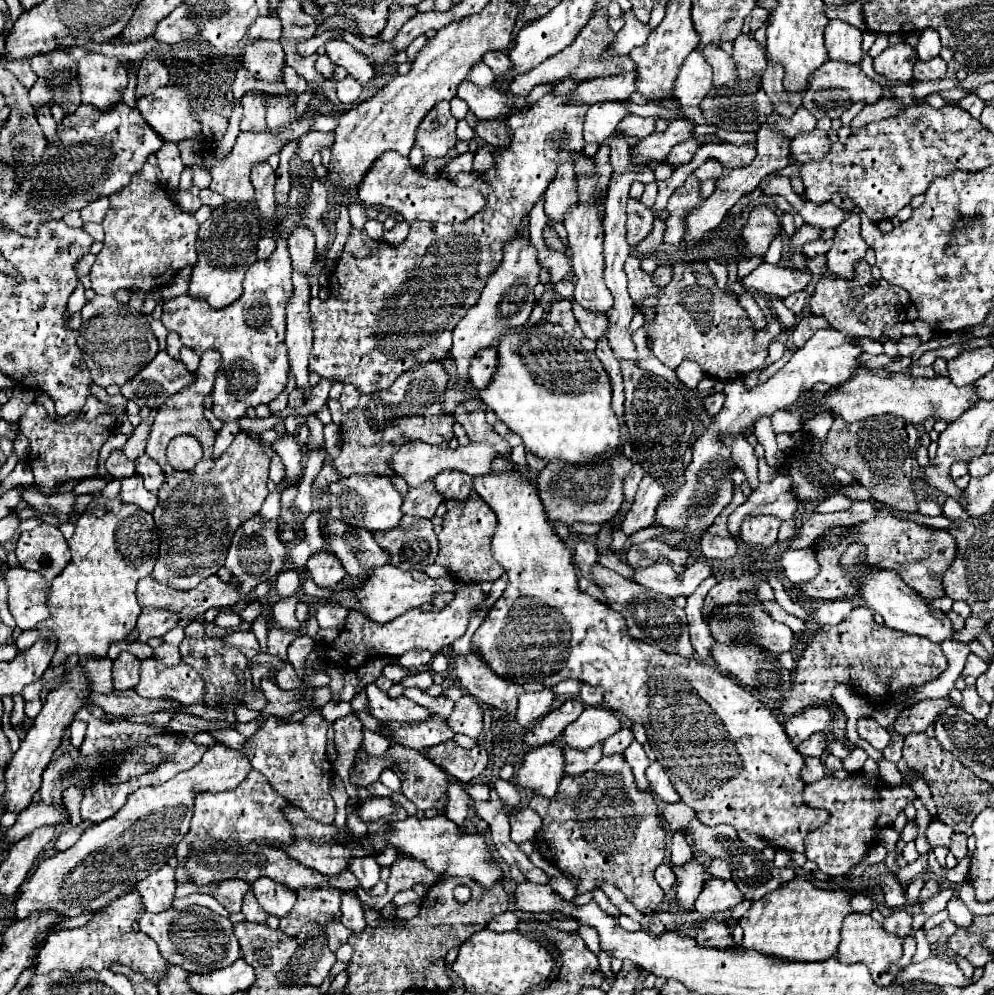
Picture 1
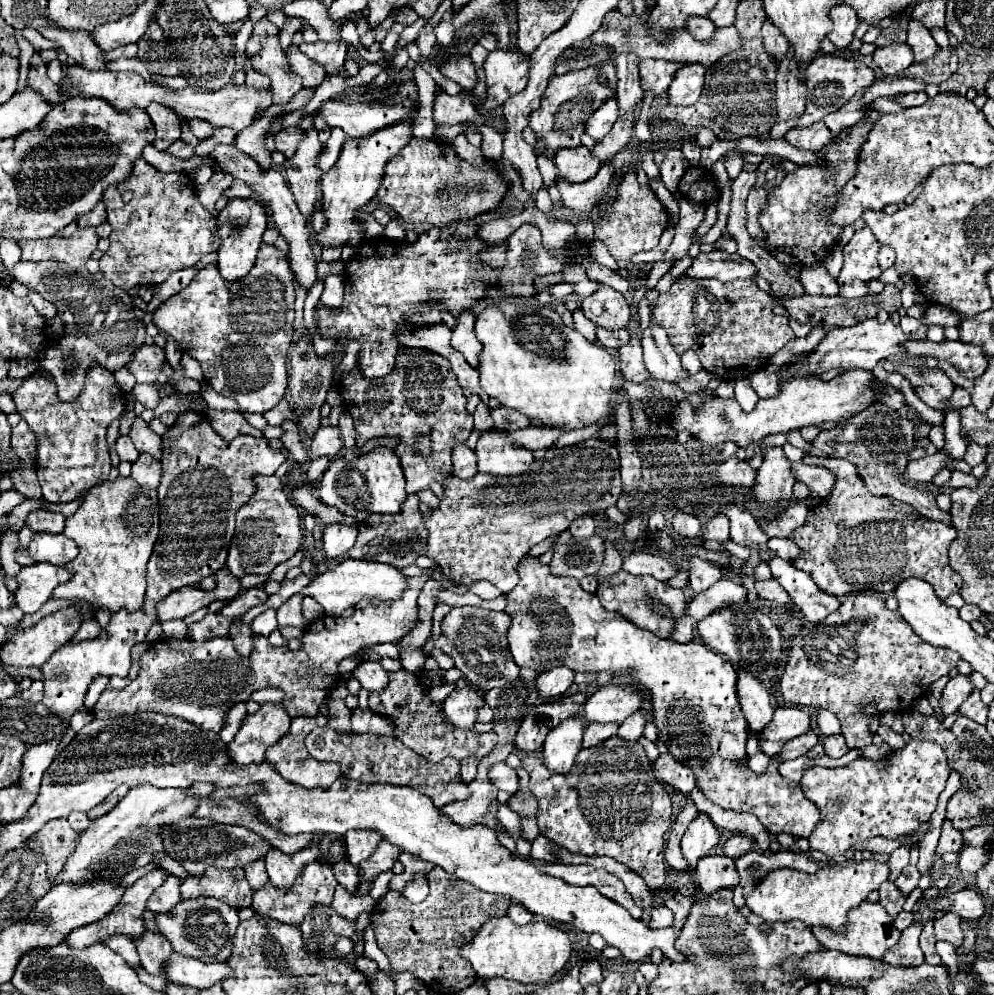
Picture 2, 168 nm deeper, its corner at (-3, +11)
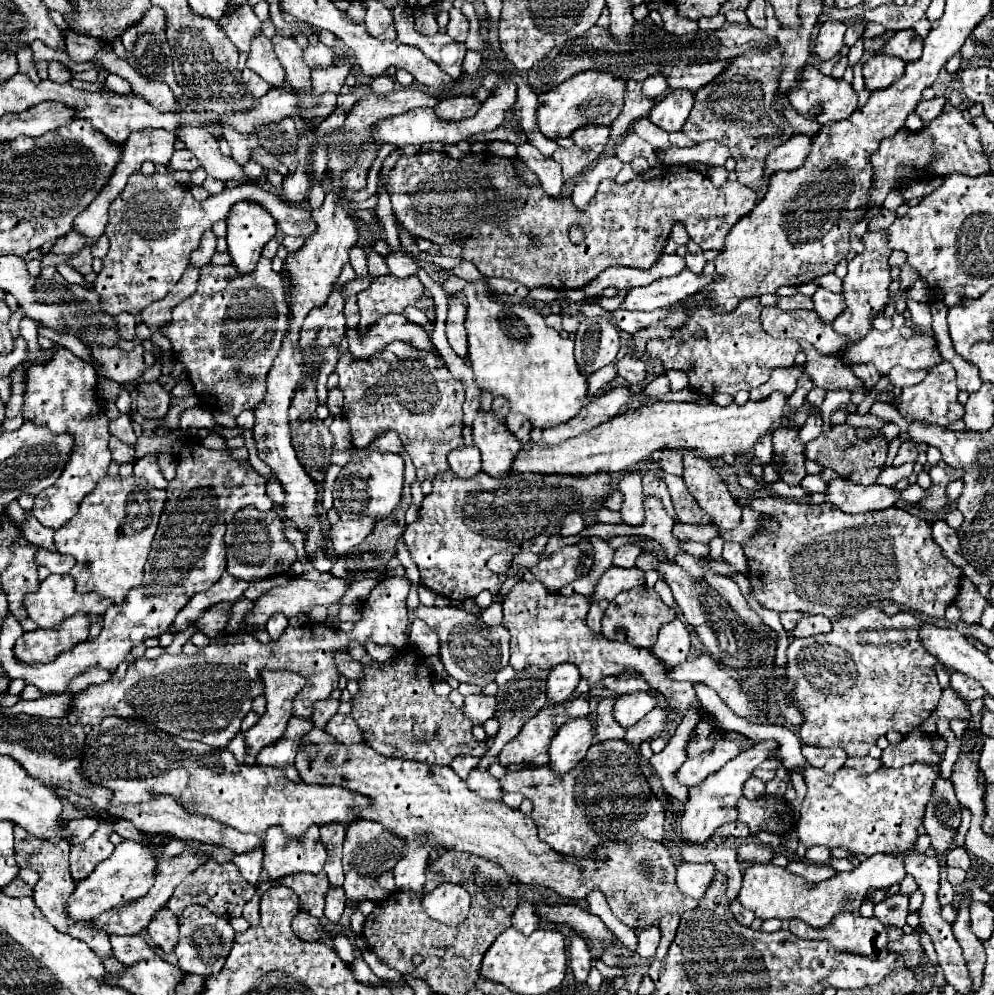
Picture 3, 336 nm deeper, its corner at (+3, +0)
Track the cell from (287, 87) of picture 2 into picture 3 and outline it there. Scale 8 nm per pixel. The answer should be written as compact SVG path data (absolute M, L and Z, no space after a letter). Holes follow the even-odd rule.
M257 34L257 38L253 38L247 66L275 88L285 84L285 70L273 54L273 44L265 34Z

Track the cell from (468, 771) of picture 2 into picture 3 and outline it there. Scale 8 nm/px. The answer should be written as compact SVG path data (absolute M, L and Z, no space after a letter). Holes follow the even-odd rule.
M455 756L451 762L451 768L465 780L465 776L477 766L477 762L479 762L479 758L475 758L475 756Z

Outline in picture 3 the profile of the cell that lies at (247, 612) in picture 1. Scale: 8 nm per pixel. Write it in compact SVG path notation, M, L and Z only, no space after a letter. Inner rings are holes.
M229 602L215 604L215 606L207 608L207 610L193 622L193 626L197 626L197 630L203 632L207 638L215 638L215 636L225 628L229 610L231 610L231 604L229 604Z

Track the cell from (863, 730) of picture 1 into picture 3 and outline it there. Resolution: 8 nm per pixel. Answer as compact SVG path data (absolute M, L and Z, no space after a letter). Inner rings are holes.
M917 724L913 730L907 732L907 738L883 750L883 758L881 758L883 766L901 768L913 762L935 762L939 770L939 764L943 762L943 754L935 752L933 742L929 738L931 734L921 724Z

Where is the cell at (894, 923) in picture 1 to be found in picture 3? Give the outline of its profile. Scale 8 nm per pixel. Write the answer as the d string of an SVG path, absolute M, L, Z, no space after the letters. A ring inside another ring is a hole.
M911 932L911 934L905 934L901 940L897 942L889 942L889 952L897 952L905 958L905 966L911 968L911 970L917 970L923 966L923 946L921 946L921 940L919 940L919 934L917 932Z

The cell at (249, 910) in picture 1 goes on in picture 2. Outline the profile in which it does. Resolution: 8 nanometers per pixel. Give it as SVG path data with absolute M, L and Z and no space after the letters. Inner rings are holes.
M257 861L257 863L249 865L249 867L245 869L245 875L247 875L247 881L249 881L249 885L251 885L253 891L257 891L259 887L263 887L265 881L269 881L267 871L265 871L265 863L263 863L263 861Z

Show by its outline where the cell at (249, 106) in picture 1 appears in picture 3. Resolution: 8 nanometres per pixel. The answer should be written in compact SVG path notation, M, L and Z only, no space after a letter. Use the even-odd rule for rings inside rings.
M245 68L243 70L243 82L245 82L245 86L253 92L253 94L267 94L269 90L271 90L271 86L265 82L265 80L261 80L253 70L249 70L249 68Z

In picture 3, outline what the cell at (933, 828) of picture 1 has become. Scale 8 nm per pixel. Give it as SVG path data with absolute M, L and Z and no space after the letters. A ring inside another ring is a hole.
M951 848L945 856L945 862L947 866L957 866L957 868L963 868L963 870L969 870L971 868L971 856L965 848Z

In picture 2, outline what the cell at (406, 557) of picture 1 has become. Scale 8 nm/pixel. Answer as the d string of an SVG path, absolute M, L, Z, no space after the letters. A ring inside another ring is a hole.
M411 497L403 505L397 515L371 515L367 521L359 525L359 535L353 549L347 553L351 559L365 559L377 563L391 563L399 569L409 567L417 561L417 557L427 553L427 527L423 523L423 515L419 511L419 503L409 505Z

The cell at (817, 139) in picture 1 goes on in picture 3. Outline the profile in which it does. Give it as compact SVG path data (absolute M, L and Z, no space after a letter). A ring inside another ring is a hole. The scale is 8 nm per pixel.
M797 134L789 142L773 148L765 158L763 176L771 178L779 170L789 170L789 172L797 170L803 164L805 156L809 154L809 148L811 148L811 138L805 134Z

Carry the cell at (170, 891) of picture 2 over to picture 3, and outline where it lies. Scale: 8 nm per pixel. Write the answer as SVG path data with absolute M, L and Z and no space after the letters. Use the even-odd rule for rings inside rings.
M163 908L157 912L155 920L147 926L147 934L151 936L151 940L157 948L171 954L173 946L177 946L177 938L179 938L179 918L171 910Z

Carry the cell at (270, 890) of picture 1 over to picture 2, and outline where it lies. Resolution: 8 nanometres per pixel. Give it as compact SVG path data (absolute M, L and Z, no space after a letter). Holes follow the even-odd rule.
M315 839L311 843L311 847L295 853L295 855L285 855L279 849L273 849L267 853L265 857L265 865L267 865L267 873L269 873L269 881L279 887L279 889L291 889L295 885L295 881L299 879L303 867L307 863L313 863L315 859L319 859L319 849L317 849L317 841Z

